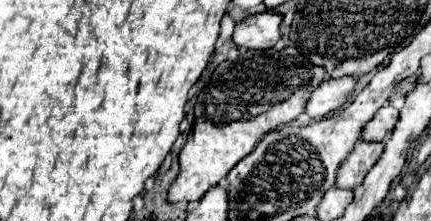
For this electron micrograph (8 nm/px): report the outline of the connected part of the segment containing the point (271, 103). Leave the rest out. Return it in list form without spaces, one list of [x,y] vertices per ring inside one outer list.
[[[294,46],[244,50],[238,60],[226,60],[216,66],[214,74],[198,94],[194,126],[180,152],[180,176],[170,186],[168,200],[194,202],[212,186],[222,184],[228,172],[254,150],[264,134],[304,112],[306,100],[324,78],[326,70],[306,60],[306,56],[302,56]]]

